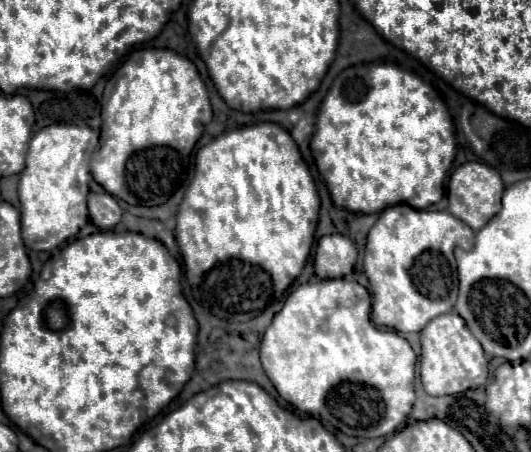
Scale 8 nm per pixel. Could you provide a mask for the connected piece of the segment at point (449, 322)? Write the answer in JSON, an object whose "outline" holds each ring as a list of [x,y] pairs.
{"outline":[[[446,312],[436,316],[420,332],[422,358],[420,358],[420,378],[422,386],[430,396],[460,394],[468,388],[478,388],[488,380],[488,360],[486,352],[478,344],[476,336],[466,328],[466,322],[456,312]]]}

